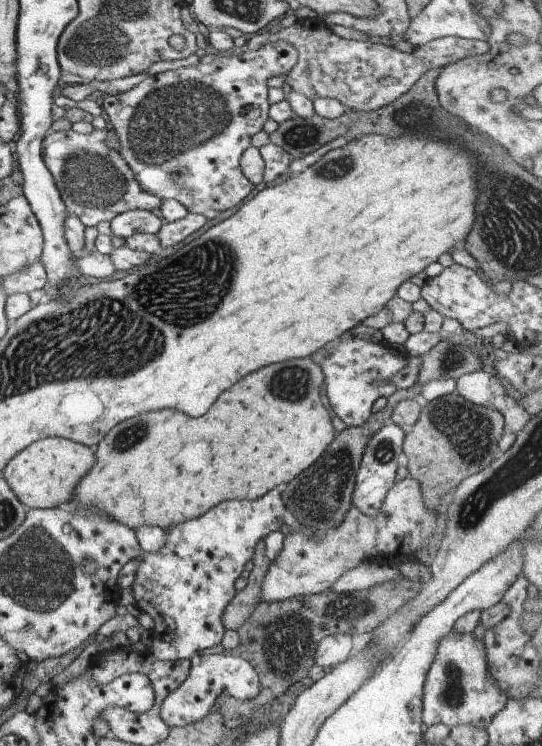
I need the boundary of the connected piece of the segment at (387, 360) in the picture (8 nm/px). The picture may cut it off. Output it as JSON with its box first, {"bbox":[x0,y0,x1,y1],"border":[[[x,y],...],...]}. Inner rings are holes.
{"bbox":[319,331,406,426],"border":[[[349,331],[342,342],[339,339],[326,344],[326,358],[319,364],[326,384],[326,396],[336,417],[342,419],[346,426],[362,426],[370,419],[374,402],[380,397],[390,399],[398,386],[391,384],[391,379],[406,366],[406,354],[396,352],[395,346],[389,343],[370,342],[353,336]],[[383,380],[384,384],[377,382]]]}

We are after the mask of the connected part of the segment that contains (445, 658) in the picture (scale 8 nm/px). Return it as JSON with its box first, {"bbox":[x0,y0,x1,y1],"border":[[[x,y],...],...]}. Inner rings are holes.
{"bbox":[422,629,508,730],"border":[[[454,629],[440,640],[423,686],[422,721],[427,727],[444,724],[452,730],[462,724],[472,724],[487,730],[488,724],[508,702],[506,692],[500,690],[488,674],[482,640],[473,634],[458,634]]]}

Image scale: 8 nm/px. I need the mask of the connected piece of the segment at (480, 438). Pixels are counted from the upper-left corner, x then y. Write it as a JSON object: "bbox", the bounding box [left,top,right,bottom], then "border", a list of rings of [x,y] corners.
{"bbox":[403,392,505,512],"border":[[[456,392],[436,398],[430,402],[423,402],[420,418],[413,425],[413,430],[405,436],[403,452],[408,457],[409,477],[414,478],[420,484],[424,506],[434,512],[440,504],[442,494],[455,488],[464,479],[475,475],[477,469],[487,468],[500,454],[498,442],[502,438],[505,418],[499,411],[474,405]]]}

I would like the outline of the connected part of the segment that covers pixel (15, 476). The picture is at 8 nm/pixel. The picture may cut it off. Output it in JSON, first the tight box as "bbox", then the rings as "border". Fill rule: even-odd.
{"bbox":[1,437,94,510],"border":[[[49,437],[32,442],[22,452],[18,452],[6,464],[1,476],[27,510],[52,509],[68,506],[78,482],[94,466],[94,460],[94,448],[63,437]]]}

